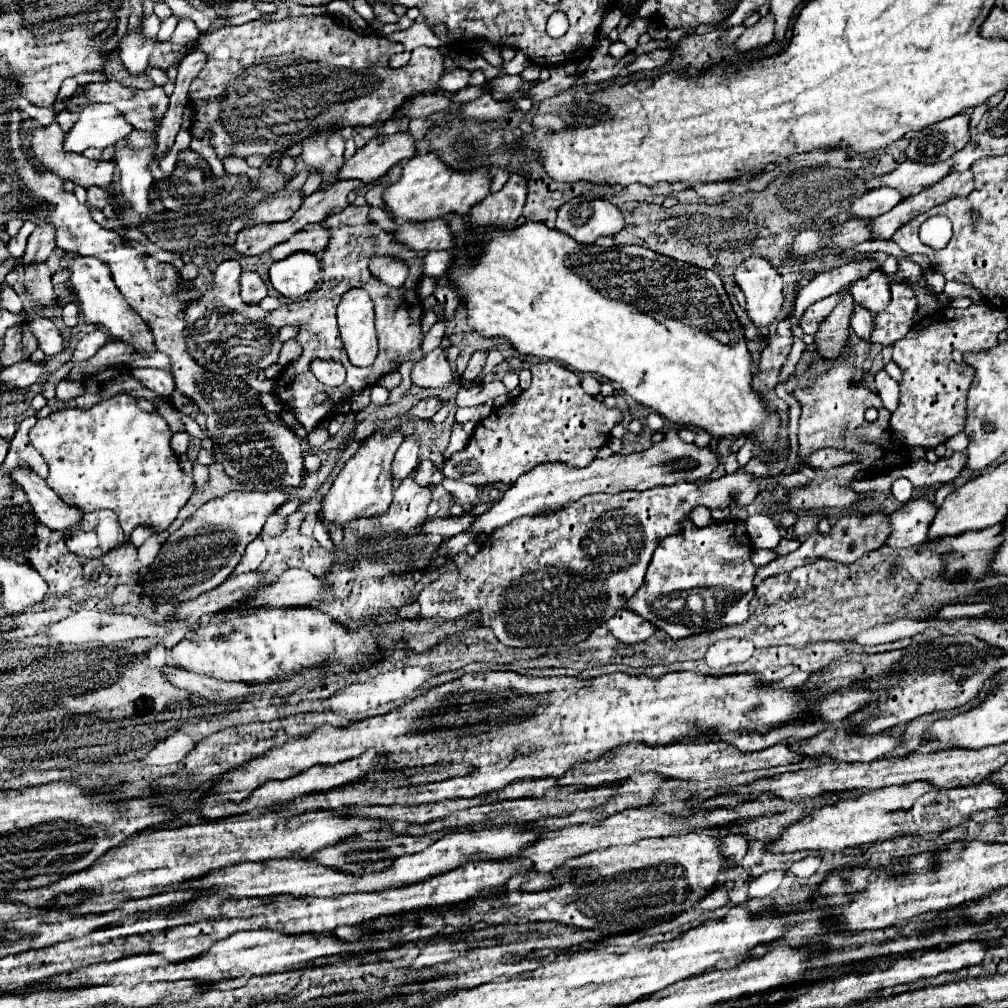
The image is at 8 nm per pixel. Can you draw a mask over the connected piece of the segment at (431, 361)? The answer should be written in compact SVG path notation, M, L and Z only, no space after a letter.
M434 348L424 360L416 362L412 368L412 382L422 388L444 388L448 384L460 384L464 388L474 386L474 382L462 382L462 378L454 374L442 348Z

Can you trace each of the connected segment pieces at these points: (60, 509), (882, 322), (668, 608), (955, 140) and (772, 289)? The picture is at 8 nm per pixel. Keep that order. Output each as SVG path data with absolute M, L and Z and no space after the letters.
M14 468L12 480L24 490L28 496L28 502L32 506L32 512L36 518L46 524L50 530L66 532L74 524L82 520L82 512L76 506L68 506L58 498L58 494L46 486L46 480L36 476L28 468Z
M892 282L890 292L892 292L892 302L884 312L876 314L874 330L868 342L892 346L894 342L902 340L914 324L912 318L918 310L918 304L916 296L912 294L912 288L908 288L902 282Z
M688 518L682 526L692 526L692 532L682 530L658 544L646 580L628 600L628 608L674 640L746 622L756 576L756 566L750 560L756 548L746 534L746 524L742 520L710 520L708 526L698 528Z
M964 114L936 122L916 134L906 150L908 158L922 164L948 160L970 142L970 118Z
M760 256L746 258L736 270L734 280L746 296L746 312L758 326L770 326L782 308L782 276L776 266Z

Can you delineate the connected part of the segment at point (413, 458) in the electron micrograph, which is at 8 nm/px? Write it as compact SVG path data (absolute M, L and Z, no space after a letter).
M416 436L406 438L398 448L392 462L392 476L396 482L402 482L404 478L408 478L410 472L418 466L418 448L420 448L420 440Z

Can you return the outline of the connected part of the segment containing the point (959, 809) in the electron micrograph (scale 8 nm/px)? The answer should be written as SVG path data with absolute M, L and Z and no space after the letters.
M928 782L888 786L874 792L864 792L854 800L838 800L812 814L800 816L798 822L790 824L778 840L770 844L770 852L792 854L796 850L828 850L840 852L848 846L868 848L872 844L892 840L896 836L920 836L932 840L940 836L942 830L958 826L968 820L974 812L984 808L1000 808L1004 790L994 784L972 784L962 788L942 790Z

